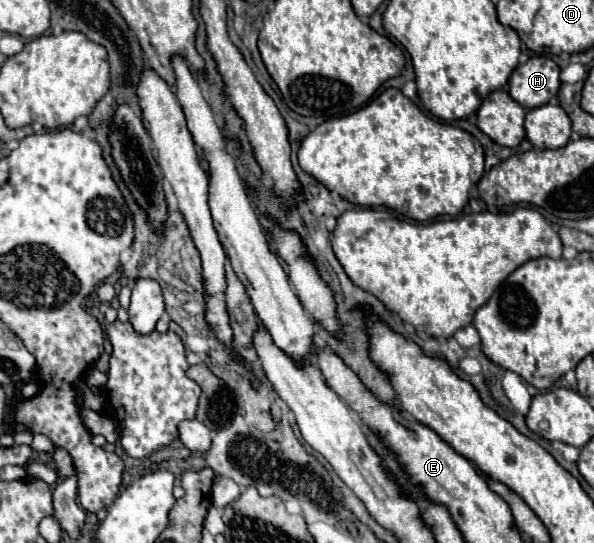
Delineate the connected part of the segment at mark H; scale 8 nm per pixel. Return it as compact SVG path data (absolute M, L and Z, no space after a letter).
M540 55L530 57L524 65L518 65L508 81L510 97L514 97L514 101L518 101L524 109L534 109L534 107L546 105L558 93L558 89L560 89L560 67L552 59L540 57Z

